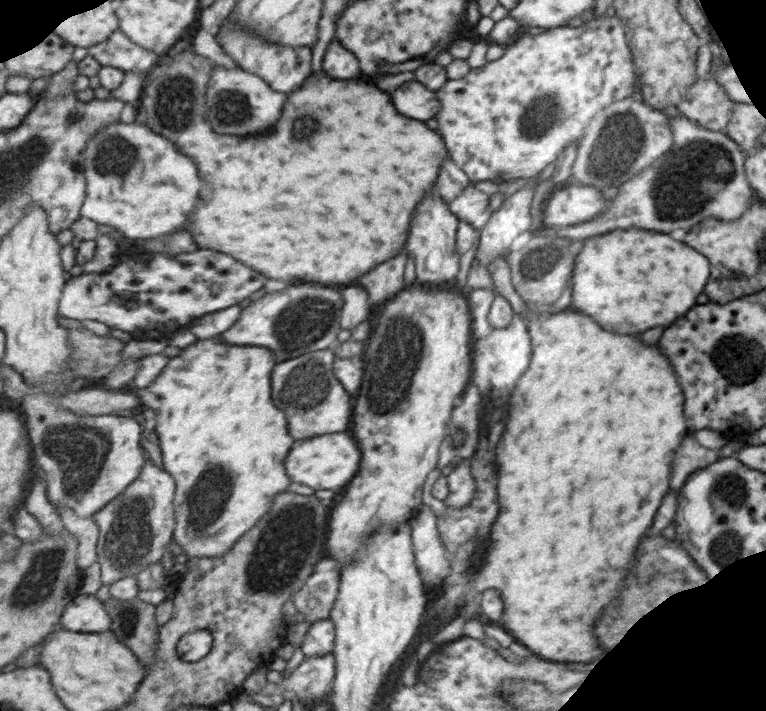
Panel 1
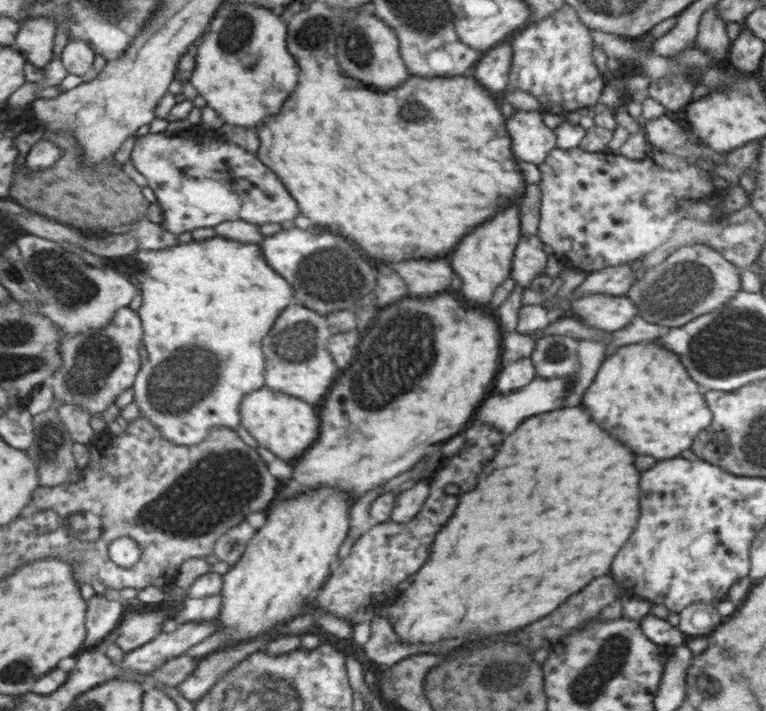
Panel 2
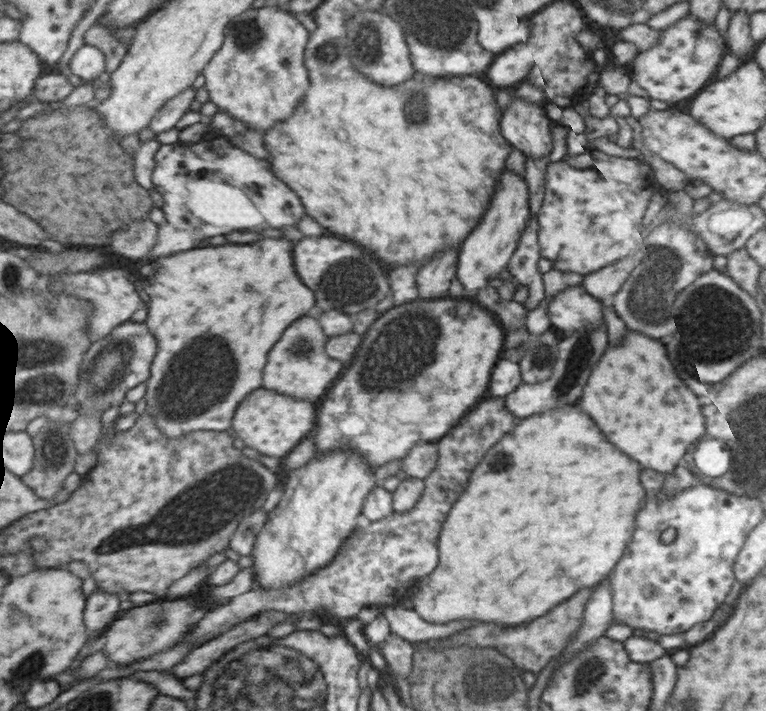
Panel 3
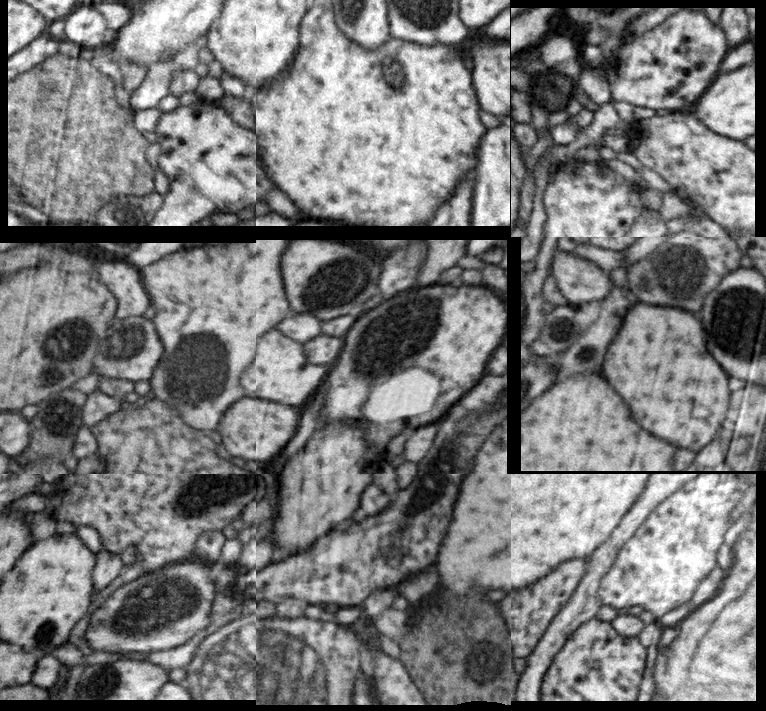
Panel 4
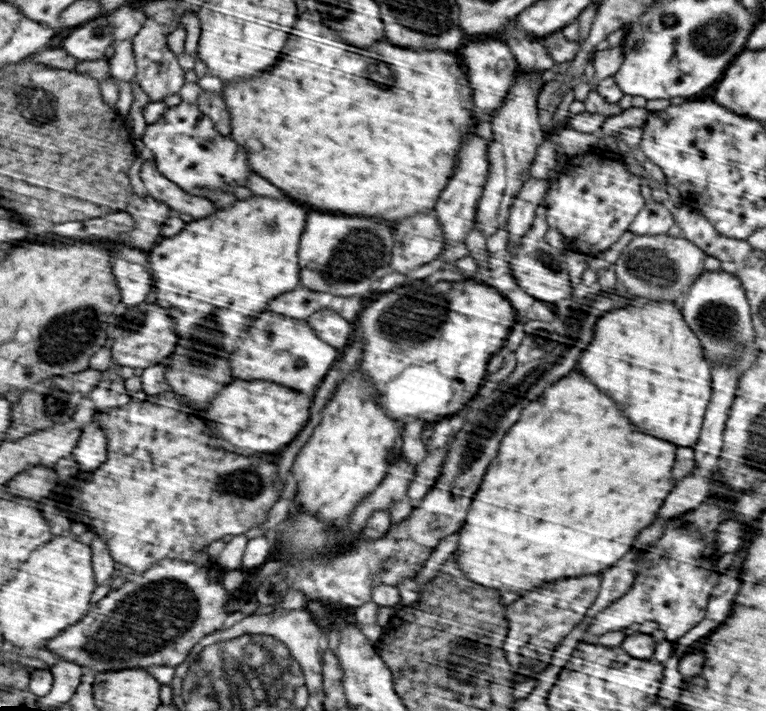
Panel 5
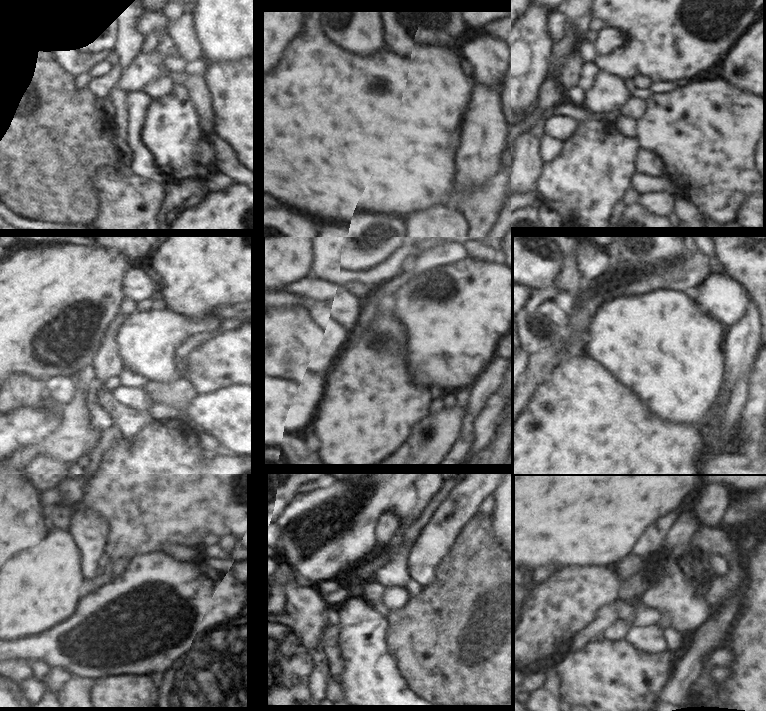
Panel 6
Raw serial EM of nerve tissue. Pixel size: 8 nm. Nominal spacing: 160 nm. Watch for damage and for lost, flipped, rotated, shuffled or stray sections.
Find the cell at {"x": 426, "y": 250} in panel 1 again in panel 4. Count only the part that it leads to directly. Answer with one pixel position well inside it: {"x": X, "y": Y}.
{"x": 500, "y": 186}

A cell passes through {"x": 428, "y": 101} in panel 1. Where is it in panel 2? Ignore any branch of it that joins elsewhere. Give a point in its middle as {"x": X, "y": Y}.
{"x": 532, "y": 141}

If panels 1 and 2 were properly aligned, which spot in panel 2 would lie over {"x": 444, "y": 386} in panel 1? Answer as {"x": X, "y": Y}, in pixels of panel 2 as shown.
{"x": 434, "y": 420}

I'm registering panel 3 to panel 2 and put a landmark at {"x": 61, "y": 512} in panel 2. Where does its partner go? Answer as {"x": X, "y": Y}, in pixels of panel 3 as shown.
{"x": 57, "y": 535}

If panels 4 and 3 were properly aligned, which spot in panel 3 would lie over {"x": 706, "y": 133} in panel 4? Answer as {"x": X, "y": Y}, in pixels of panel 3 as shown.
{"x": 706, "y": 122}

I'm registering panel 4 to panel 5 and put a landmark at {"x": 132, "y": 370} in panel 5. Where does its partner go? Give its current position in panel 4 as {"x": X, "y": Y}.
{"x": 135, "y": 379}

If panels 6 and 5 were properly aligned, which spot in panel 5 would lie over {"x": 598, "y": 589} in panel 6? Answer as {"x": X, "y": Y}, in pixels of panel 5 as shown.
{"x": 591, "y": 595}

